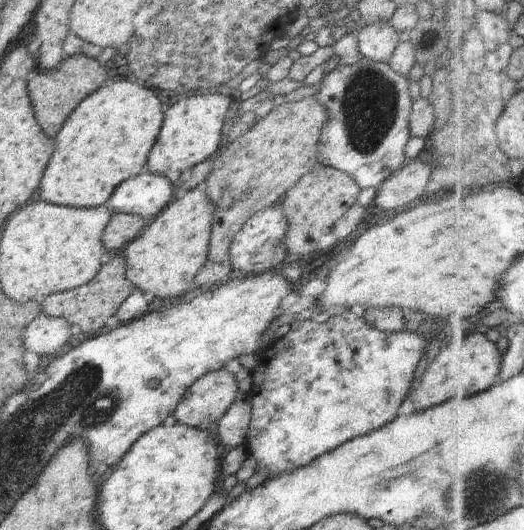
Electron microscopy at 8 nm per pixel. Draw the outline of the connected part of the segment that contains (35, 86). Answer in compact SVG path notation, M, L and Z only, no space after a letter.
M85 55L64 58L57 67L44 70L39 68L35 78L28 80L31 108L36 121L49 138L55 138L59 129L75 107L92 92L101 88L107 80L108 66Z

